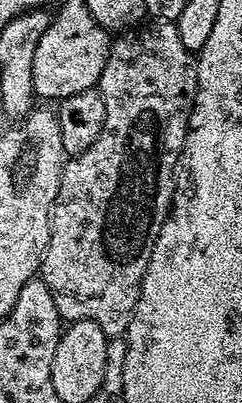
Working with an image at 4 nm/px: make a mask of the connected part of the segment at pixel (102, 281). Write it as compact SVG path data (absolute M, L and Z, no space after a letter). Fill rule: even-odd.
M151 22L151 25L149 24L120 31L120 36L116 35L111 41L109 58L105 62L105 70L97 85L99 93L105 98L105 126L101 130L101 134L97 134L97 142L93 142L93 146L89 146L89 150L85 150L85 154L72 156L63 165L57 198L51 205L51 237L47 243L47 252L43 255L41 265L41 278L53 294L60 317L67 322L91 319L99 324L108 338L122 337L135 313L135 307L139 301L139 291L145 278L145 270L149 266L149 258L153 254L153 246L157 242L157 234L161 234L161 226L167 220L167 213L173 208L175 173L179 167L179 158L183 155L187 126L191 122L191 107L195 105L195 92L199 89L199 65L196 57L189 50L185 50L185 45L181 42L181 34L177 34L174 23Z

